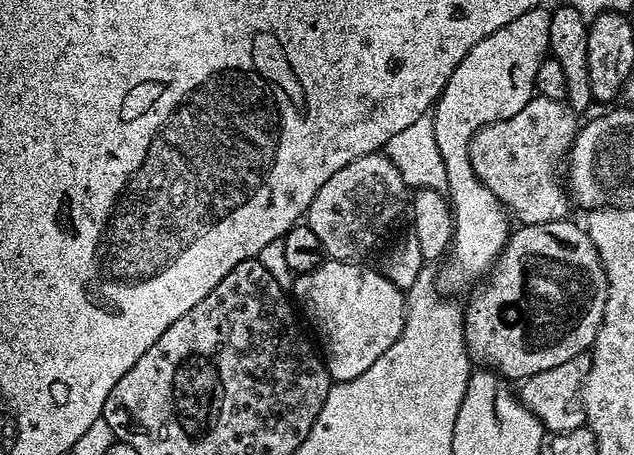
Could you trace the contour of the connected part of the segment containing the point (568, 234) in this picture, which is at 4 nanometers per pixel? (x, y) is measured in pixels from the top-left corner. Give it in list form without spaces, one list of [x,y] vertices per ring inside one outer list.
[[[566,219],[546,225],[521,225],[510,232],[493,268],[472,290],[473,298],[463,309],[465,346],[478,366],[520,383],[531,375],[539,375],[539,371],[559,367],[559,363],[567,363],[567,359],[592,350],[595,335],[603,323],[609,284],[595,243],[591,243],[588,232],[578,222],[577,225],[573,219]]]

